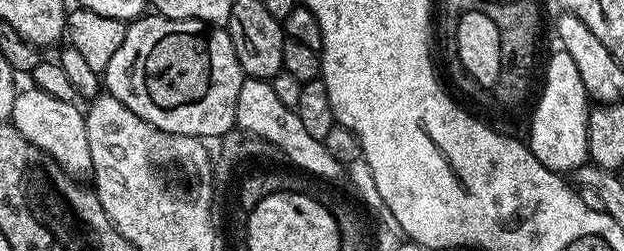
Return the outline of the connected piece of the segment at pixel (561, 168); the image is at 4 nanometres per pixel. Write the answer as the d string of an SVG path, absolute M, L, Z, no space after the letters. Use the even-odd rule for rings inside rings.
M563 51L545 65L545 86L541 89L541 98L533 109L533 122L529 125L527 144L529 150L552 173L569 175L589 161L587 147L587 123L591 102L585 93L583 79L579 79L579 71L571 55Z

